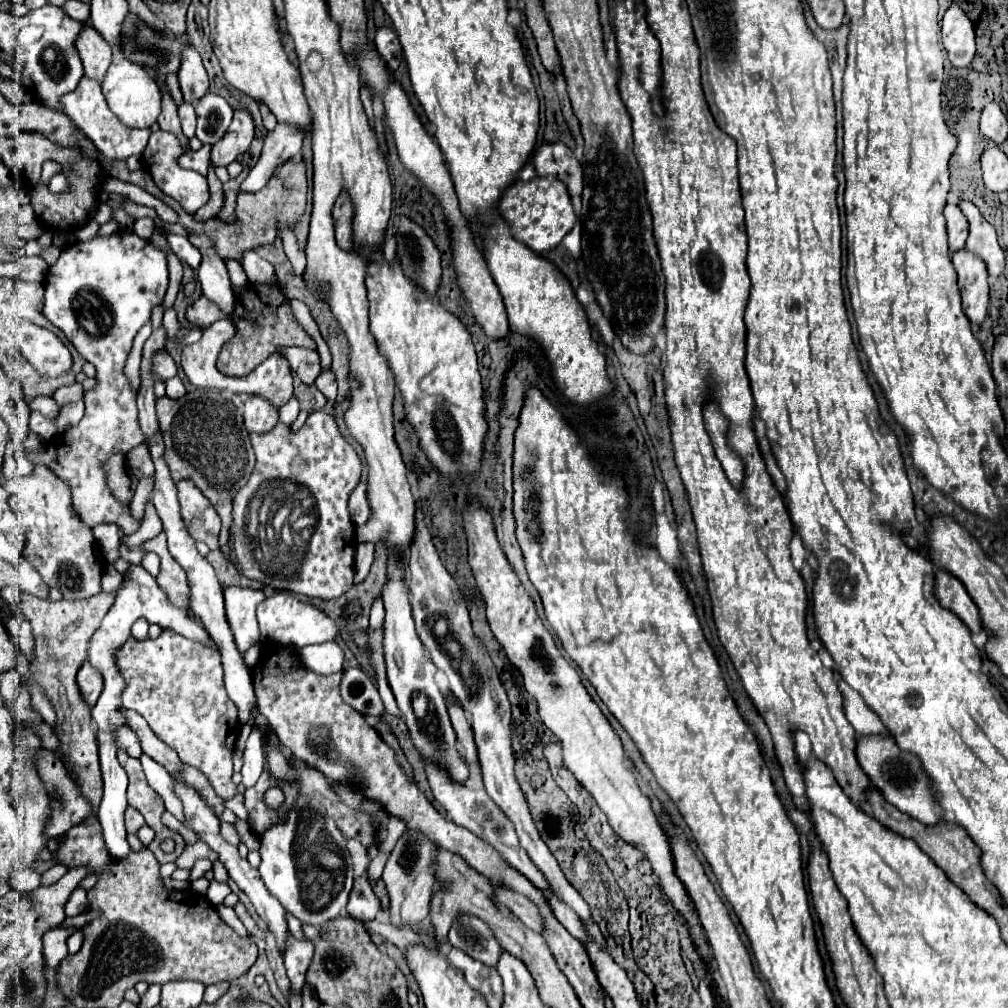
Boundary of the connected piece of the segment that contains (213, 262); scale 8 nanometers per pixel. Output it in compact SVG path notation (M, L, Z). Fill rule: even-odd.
M190 234L190 242L202 252L202 264L198 268L198 280L202 286L202 294L218 304L222 312L230 314L234 308L234 292L230 288L228 272L222 262L222 258L214 252L210 238L206 236L194 236Z

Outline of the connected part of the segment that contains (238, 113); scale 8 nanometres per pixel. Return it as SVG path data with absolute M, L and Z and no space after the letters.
M238 108L234 110L234 120L226 130L224 138L220 138L220 142L214 144L210 158L216 166L228 166L232 160L236 160L250 148L252 140L254 140L254 118L246 108Z

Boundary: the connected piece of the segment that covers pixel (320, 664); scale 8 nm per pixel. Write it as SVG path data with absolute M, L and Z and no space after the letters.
M324 642L324 644L300 648L298 658L306 668L310 668L316 674L342 672L342 664L344 664L344 652L336 642Z

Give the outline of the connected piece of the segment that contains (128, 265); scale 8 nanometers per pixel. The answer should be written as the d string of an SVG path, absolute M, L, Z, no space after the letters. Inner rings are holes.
M114 232L110 236L96 236L90 242L76 242L68 246L58 262L48 268L48 274L44 278L44 310L42 314L54 322L64 334L68 334L70 342L76 346L76 350L96 366L96 378L98 386L84 394L86 412L78 426L72 426L62 436L48 442L48 446L42 452L28 452L28 458L32 462L48 466L52 472L56 472L72 490L72 504L76 506L78 514L82 516L86 526L96 526L100 522L114 522L124 534L132 534L138 530L138 522L130 516L128 508L120 506L116 498L110 494L106 486L106 478L102 472L102 462L114 454L114 452L128 452L134 446L144 442L142 430L138 426L138 410L136 410L136 394L132 394L130 382L126 380L122 368L128 358L128 352L132 348L132 340L138 334L138 330L150 320L152 310L164 300L164 294L168 290L168 266L166 266L166 254L154 246L150 240L142 240L136 234L126 232Z

